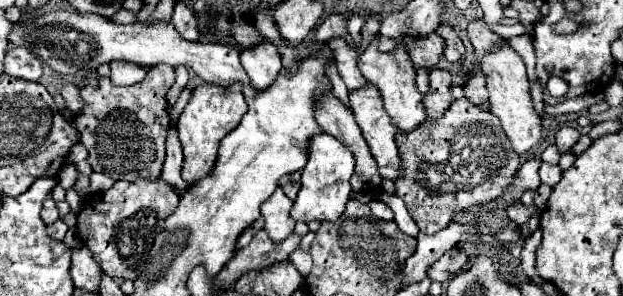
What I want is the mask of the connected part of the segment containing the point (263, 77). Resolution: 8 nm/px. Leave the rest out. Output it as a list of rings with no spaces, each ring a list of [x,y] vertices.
[[[261,43],[241,51],[241,65],[251,79],[255,91],[265,91],[281,73],[281,55],[273,43]]]

